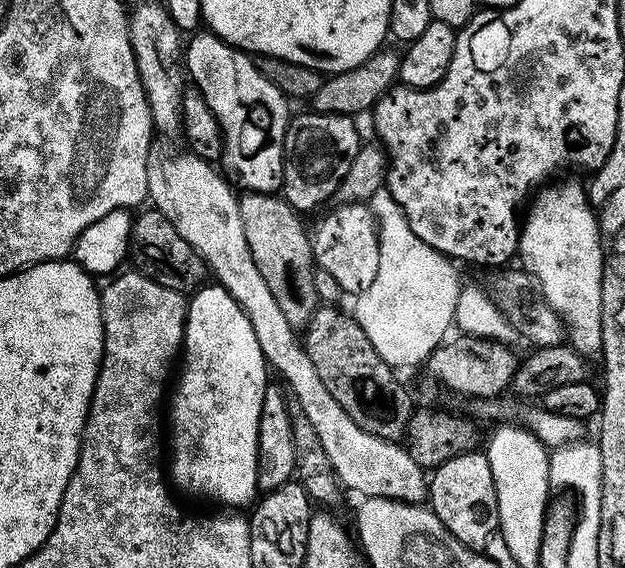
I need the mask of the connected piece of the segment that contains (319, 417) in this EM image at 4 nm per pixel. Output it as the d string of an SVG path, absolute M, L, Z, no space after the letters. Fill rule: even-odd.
M152 151L147 160L147 195L150 203L165 214L169 222L173 222L177 234L181 234L181 238L185 238L185 242L197 250L219 287L233 297L237 306L241 306L249 318L249 326L253 326L253 334L257 334L257 346L261 346L264 360L274 371L276 368L283 375L284 385L291 384L290 395L301 402L301 410L305 410L309 422L313 422L313 430L317 430L317 438L321 438L321 446L325 446L325 454L329 454L329 462L340 485L344 489L352 488L360 492L363 498L380 496L403 500L406 504L423 504L429 496L428 477L425 470L417 466L413 458L409 458L402 443L363 432L361 426L357 426L357 422L353 422L353 418L341 410L341 402L337 402L337 398L325 390L325 382L321 382L313 362L309 362L309 354L297 330L285 318L285 314L281 314L281 306L277 306L269 286L265 286L265 278L261 278L253 263L253 254L249 254L236 189L216 169L215 173L208 161L190 151L182 151Z

